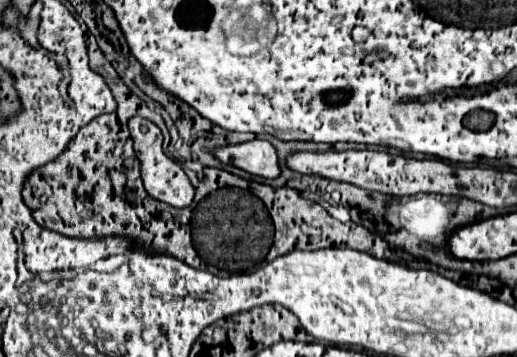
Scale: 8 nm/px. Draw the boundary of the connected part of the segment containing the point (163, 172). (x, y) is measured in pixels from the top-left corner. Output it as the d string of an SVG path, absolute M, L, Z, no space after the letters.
M133 117L129 121L129 131L131 131L135 155L137 155L139 163L141 163L141 177L143 177L147 193L153 199L157 199L157 201L169 203L171 207L185 207L185 205L189 205L193 201L195 189L193 189L189 177L185 175L185 171L171 157L167 157L163 153L163 135L161 135L161 129L155 123L151 123L149 119Z

